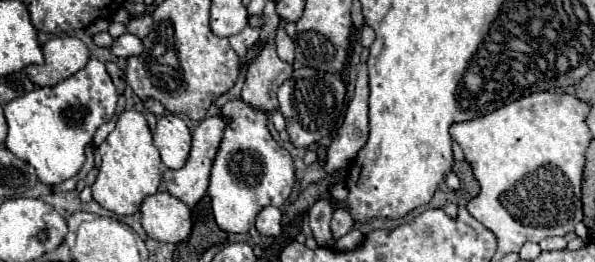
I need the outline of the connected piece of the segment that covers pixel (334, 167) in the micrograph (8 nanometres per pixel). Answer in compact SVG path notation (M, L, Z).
M362 65L358 71L354 97L346 109L344 123L328 147L326 173L334 173L350 165L350 161L354 161L358 151L366 145L368 141L368 91L370 91L368 69L366 65Z

